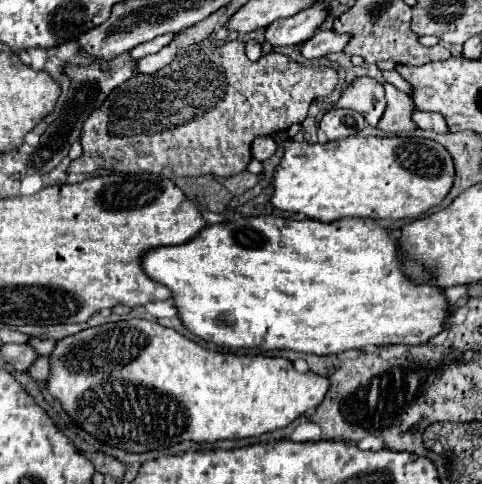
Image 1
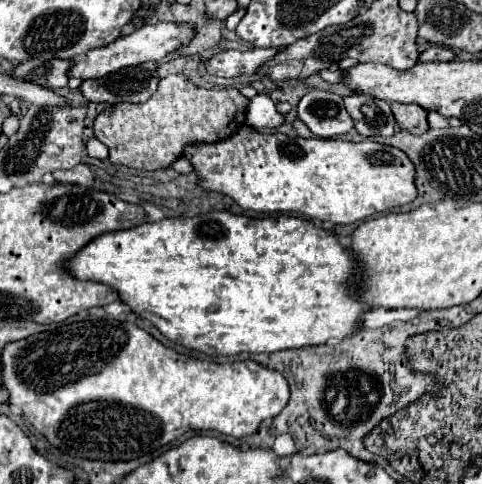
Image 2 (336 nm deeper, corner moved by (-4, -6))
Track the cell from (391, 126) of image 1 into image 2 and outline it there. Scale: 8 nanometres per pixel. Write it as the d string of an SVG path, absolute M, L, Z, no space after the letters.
M392 103L392 113L396 117L396 123L400 129L412 133L412 135L422 135L428 131L428 121L426 121L426 111L418 105L404 105L404 103Z

